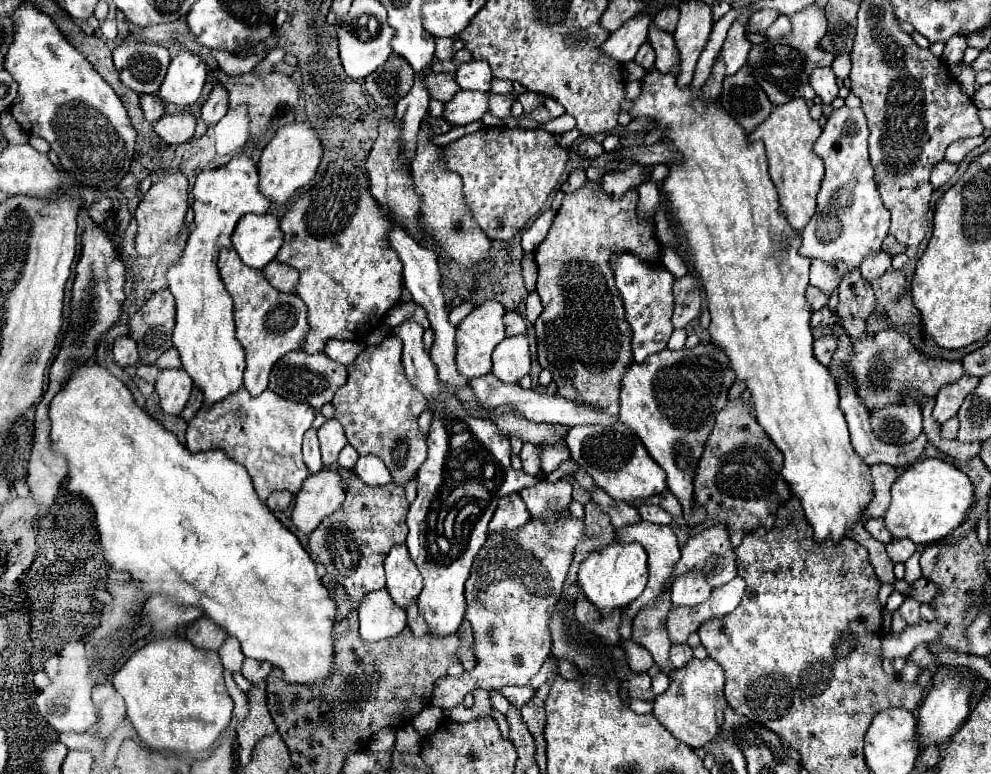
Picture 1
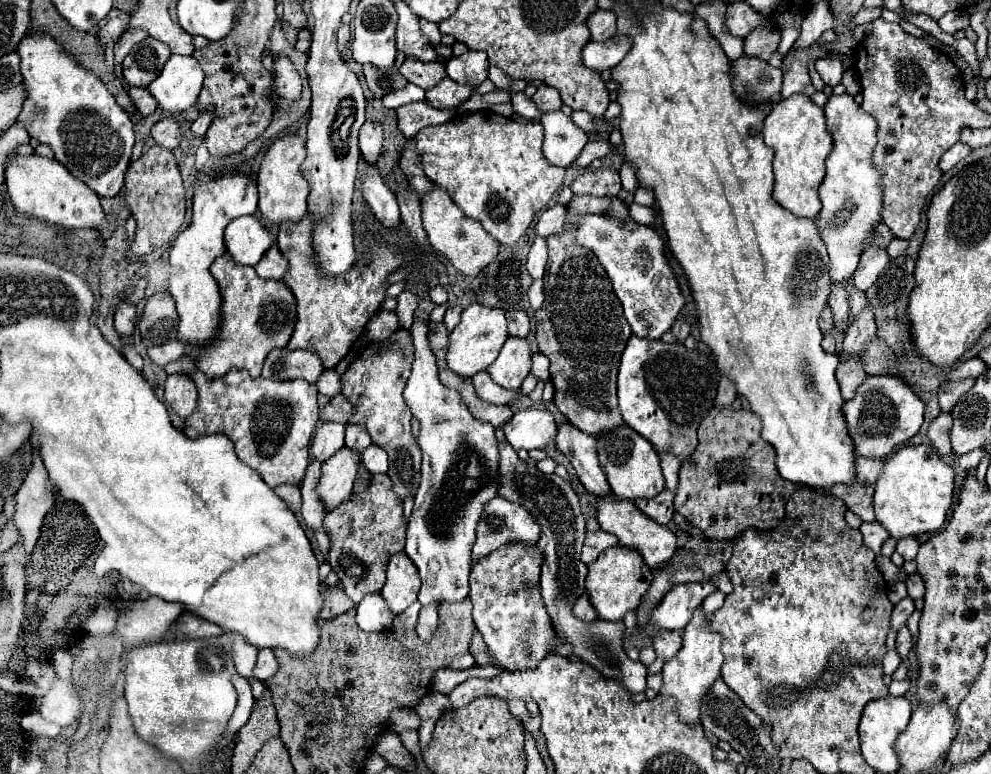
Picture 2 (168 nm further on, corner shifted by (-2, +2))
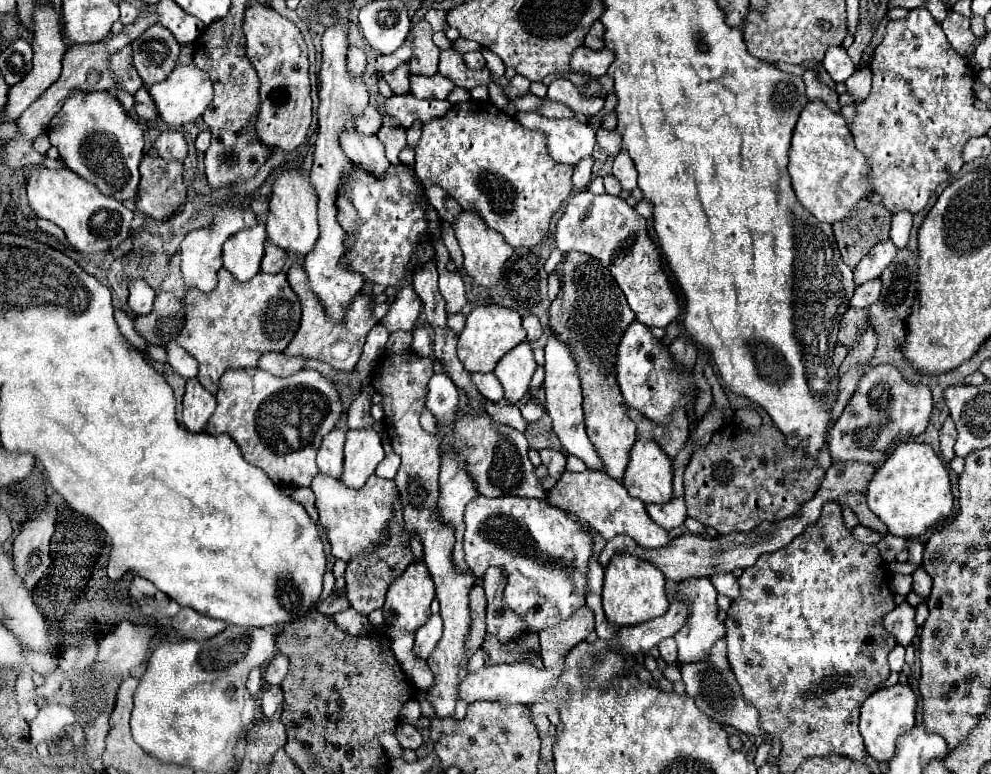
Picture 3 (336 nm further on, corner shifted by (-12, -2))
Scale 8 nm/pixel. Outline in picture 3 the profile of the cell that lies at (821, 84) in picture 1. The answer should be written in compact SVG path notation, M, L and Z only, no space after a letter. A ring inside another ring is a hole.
M830 47L826 51L826 57L822 63L824 63L824 69L828 71L828 75L832 77L832 81L836 81L836 83L844 83L856 69L844 47Z

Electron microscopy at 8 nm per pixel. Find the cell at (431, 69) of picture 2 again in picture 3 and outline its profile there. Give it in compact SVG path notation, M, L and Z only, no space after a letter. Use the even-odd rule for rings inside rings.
M422 19L414 27L414 55L408 61L412 75L436 75L440 49L432 41L432 27Z

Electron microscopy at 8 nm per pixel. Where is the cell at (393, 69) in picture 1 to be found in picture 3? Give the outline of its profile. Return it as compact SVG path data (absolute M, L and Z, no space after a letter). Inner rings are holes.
M402 63L398 65L394 71L390 73L384 73L382 79L390 85L390 89L398 95L406 95L410 93L410 71L408 71L408 65Z

